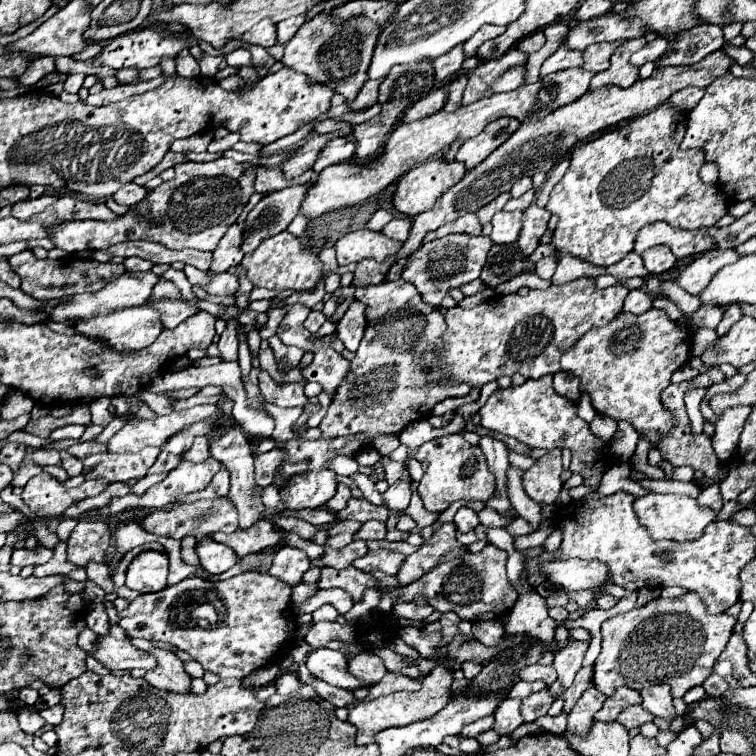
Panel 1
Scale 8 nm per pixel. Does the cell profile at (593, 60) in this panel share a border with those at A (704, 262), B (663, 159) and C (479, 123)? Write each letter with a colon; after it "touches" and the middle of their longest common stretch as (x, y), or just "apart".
A: apart
B: apart
C: touches (589, 70)

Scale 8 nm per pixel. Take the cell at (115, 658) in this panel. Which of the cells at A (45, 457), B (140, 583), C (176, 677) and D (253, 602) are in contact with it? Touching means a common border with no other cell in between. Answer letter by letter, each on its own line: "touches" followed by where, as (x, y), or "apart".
A: apart
B: apart
C: touches (154, 659)
D: touches (123, 630)

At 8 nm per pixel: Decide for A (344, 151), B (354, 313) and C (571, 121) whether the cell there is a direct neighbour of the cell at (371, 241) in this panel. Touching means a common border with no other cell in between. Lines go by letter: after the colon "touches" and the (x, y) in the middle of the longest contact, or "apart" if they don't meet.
A: apart
B: apart
C: touches (384, 258)

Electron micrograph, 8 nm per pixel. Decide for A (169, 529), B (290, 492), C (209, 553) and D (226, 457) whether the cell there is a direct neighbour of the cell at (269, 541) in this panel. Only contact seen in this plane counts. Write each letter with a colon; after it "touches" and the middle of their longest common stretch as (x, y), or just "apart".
A: touches (225, 532)
B: apart
C: touches (225, 544)
D: touches (249, 526)

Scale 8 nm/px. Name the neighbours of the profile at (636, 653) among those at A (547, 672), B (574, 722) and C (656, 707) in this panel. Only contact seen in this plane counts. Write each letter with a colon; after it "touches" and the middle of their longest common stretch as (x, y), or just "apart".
A: apart
B: touches (600, 691)
C: touches (660, 683)

